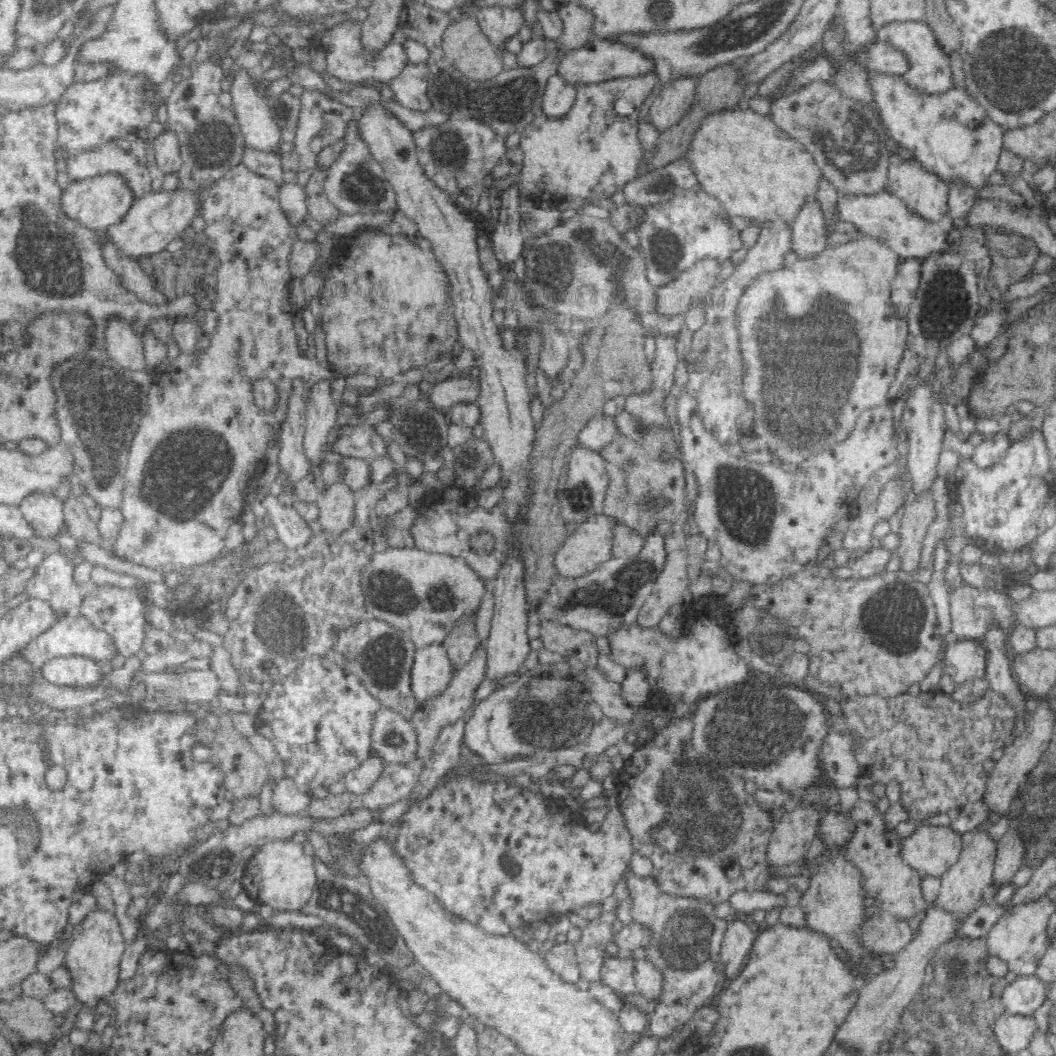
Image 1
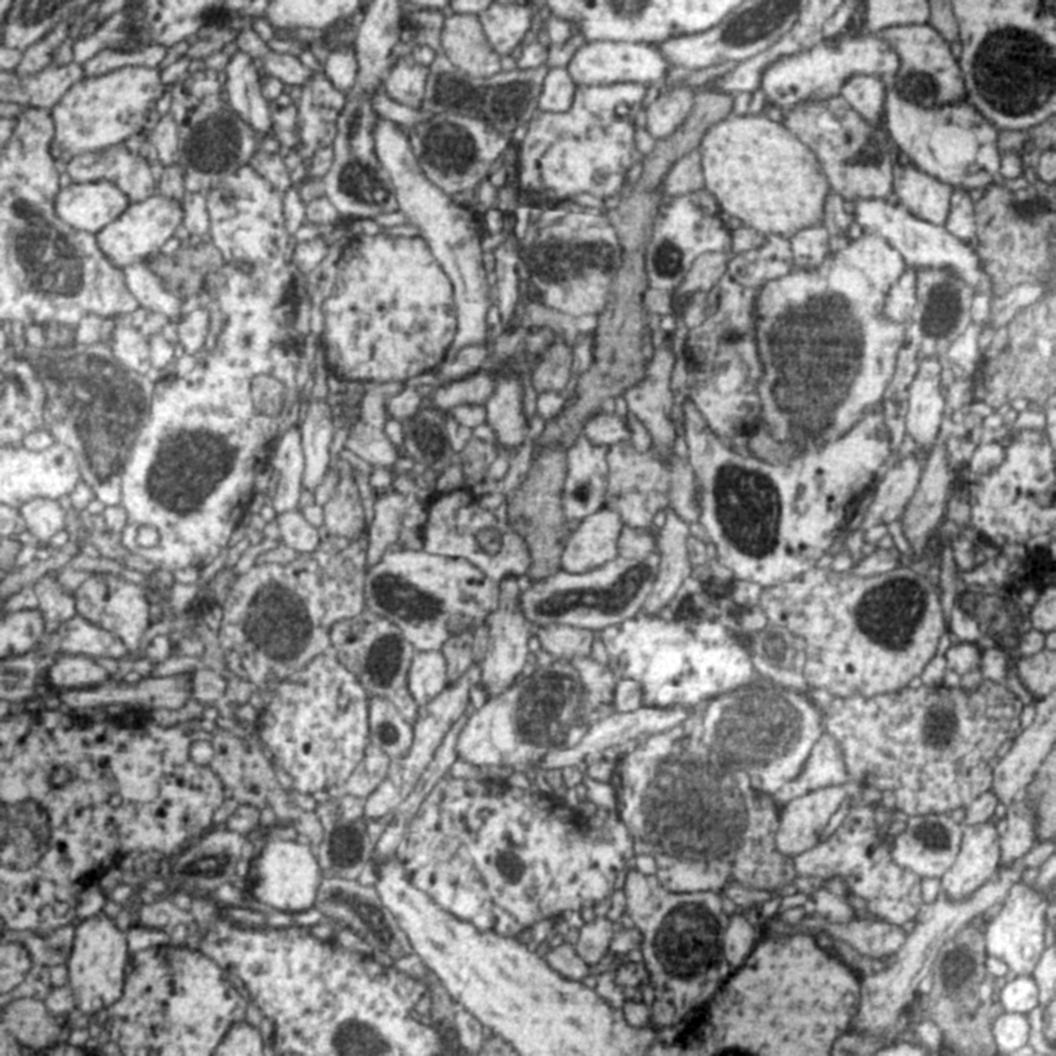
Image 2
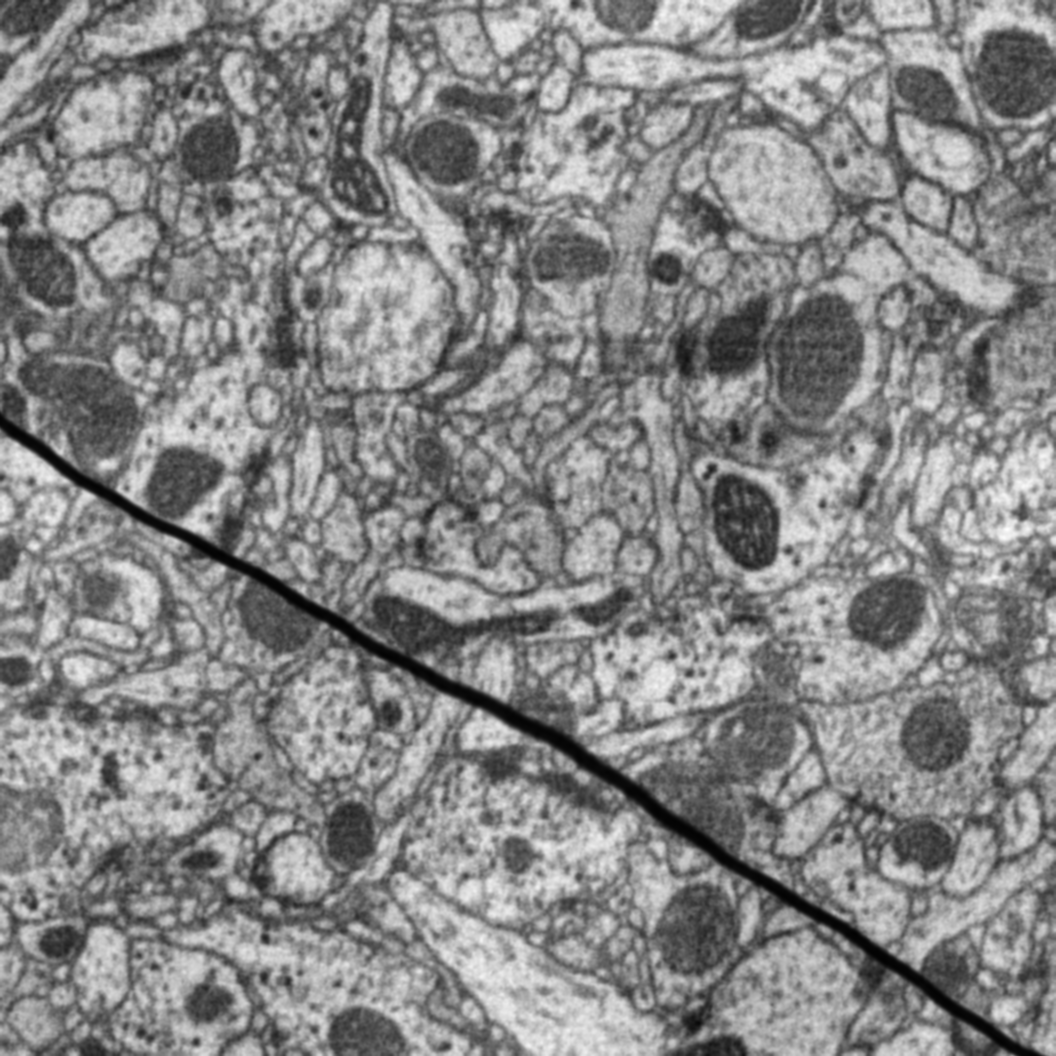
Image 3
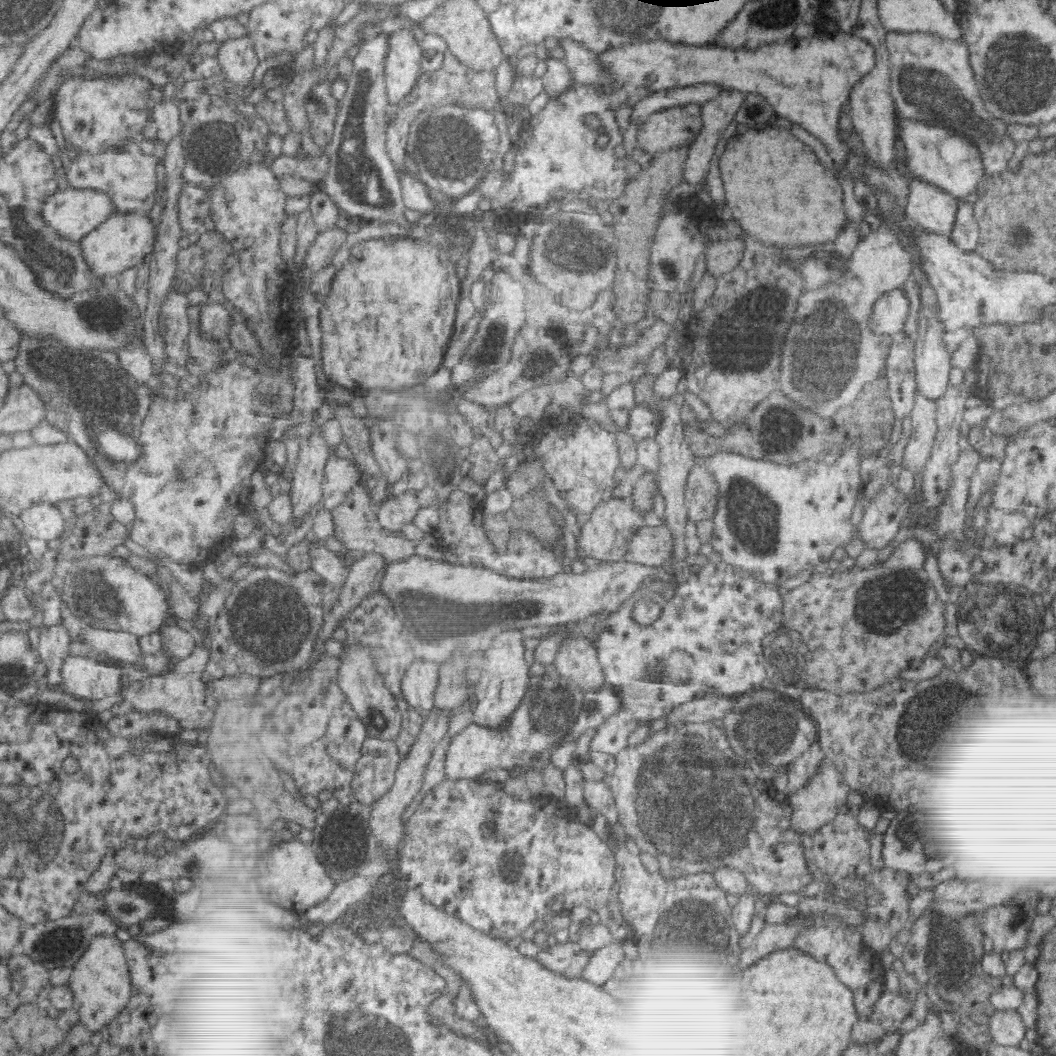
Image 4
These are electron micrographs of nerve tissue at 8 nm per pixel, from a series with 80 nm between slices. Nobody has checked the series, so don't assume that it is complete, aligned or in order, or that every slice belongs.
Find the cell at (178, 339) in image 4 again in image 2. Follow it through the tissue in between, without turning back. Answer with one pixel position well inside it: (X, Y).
(149, 288)

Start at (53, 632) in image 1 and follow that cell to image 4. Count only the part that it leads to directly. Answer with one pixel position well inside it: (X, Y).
(117, 646)

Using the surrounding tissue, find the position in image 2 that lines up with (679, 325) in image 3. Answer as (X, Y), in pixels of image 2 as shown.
(682, 320)

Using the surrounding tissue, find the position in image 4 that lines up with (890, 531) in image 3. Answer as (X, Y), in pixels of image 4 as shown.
(893, 526)

